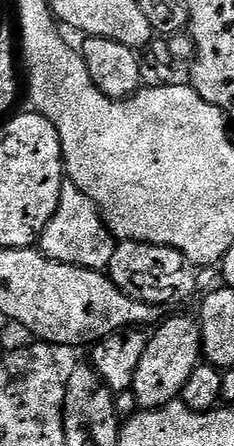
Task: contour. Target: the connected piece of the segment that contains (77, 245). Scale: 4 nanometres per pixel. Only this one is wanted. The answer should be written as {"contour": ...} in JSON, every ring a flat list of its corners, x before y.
{"contour":[[65,180,59,195,58,211,44,229,40,249,52,261,84,269,107,270,116,251,117,242,107,229,99,213,99,205,86,195,73,181]]}

